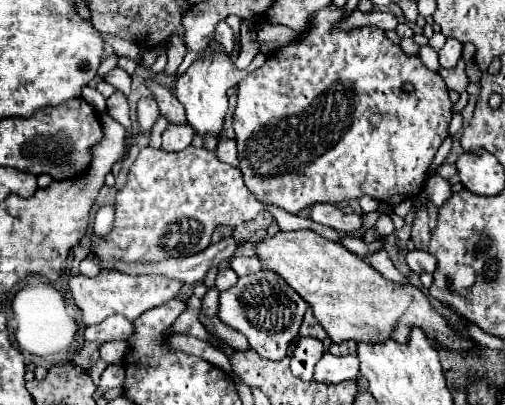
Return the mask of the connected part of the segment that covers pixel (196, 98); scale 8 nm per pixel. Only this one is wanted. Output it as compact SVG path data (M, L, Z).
M226 53L206 57L204 61L196 61L194 65L190 65L190 69L186 73L182 73L178 77L178 81L176 81L176 97L186 109L188 125L192 125L196 135L202 137L204 149L212 149L212 151L218 149L218 139L222 135L222 125L224 125L226 111L228 111L226 91L230 87L238 85L238 81L244 79L244 77L246 77L246 71L238 71L234 67L232 59Z

